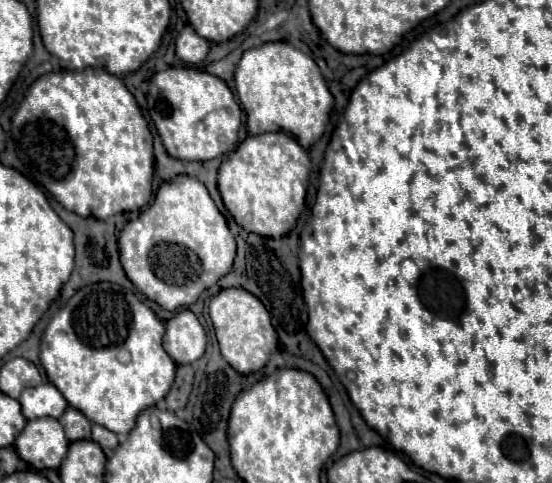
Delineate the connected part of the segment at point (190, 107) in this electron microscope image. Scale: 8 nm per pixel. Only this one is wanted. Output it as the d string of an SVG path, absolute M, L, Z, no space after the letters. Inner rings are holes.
M167 68L149 80L149 116L169 156L179 160L211 160L235 148L241 108L231 90L217 76L195 68Z

